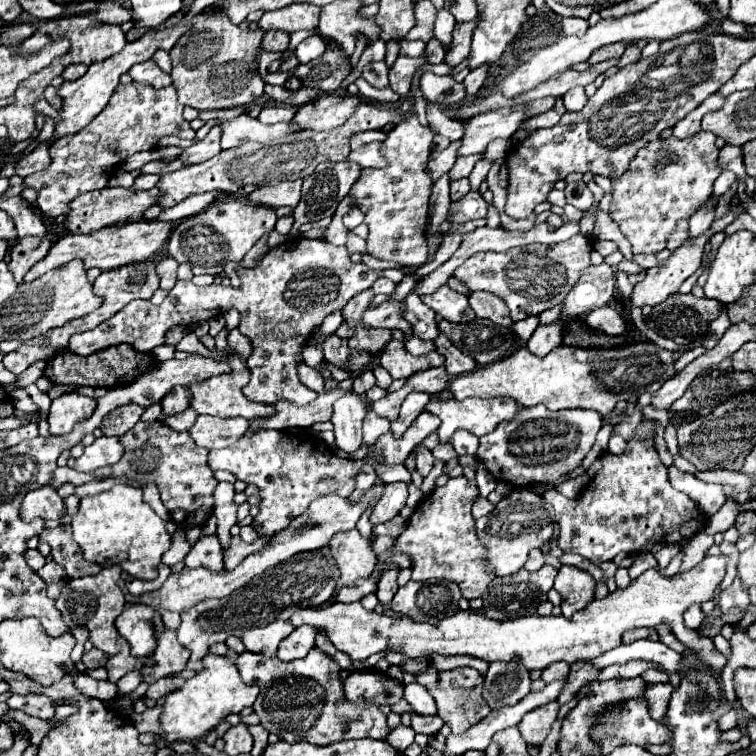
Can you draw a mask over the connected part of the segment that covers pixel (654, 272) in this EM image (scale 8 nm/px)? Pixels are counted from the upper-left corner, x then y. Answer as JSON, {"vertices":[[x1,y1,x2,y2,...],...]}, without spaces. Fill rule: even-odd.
{"vertices":[[729,206,729,212,727,212,723,218,715,220,713,226,711,226,711,230,709,230,707,234,701,234,695,242,687,240,687,242,685,242,685,250,675,250,675,252,671,254,671,258,667,258,661,266,649,268,645,280,639,282,639,284,635,284,633,294,631,294,631,304,633,304,633,306,639,306,639,308,643,308,643,306,651,306,651,308,653,308,653,306,665,302,667,296,675,294,675,292,679,290,679,286,681,286,693,272,697,272,697,270,701,268,701,256,703,256,703,246,705,246,705,242,707,242,715,232,725,230,725,228,735,220,735,216,737,216,741,210,743,210,741,206,739,206,739,208,731,208,731,206]]}

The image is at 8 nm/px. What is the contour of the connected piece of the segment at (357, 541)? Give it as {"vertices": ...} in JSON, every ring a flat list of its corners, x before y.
{"vertices":[[357,530,339,532,329,542,329,550,335,558,335,564,341,572,337,578,337,590,345,586,353,586,357,580,367,580,375,566,377,558,371,552,371,540,363,538]]}

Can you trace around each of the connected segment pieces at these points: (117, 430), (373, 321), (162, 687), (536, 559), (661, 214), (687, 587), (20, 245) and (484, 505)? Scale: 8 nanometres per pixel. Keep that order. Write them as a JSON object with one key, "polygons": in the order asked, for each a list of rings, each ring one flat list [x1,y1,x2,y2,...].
{"polygons":[[[125,404,125,406,119,406,115,410,111,410,105,418,103,418,103,424,101,424,101,432,105,436,123,436,127,430,131,430,139,416,143,414,143,406,139,404]],[[387,300,375,308,369,308,363,316,365,318,365,326,371,326,371,328,387,328,387,330,393,330,393,328,399,328,405,332,405,336,411,334,411,324,405,322,401,318,401,302,397,300]],[[159,678,157,682,153,682,151,686,149,686,149,690,147,690,147,698,153,698,153,700,159,700,161,696,165,696,165,694,169,694,169,692,173,692,175,690,175,686,173,686,173,682,171,680,167,680,167,678]],[[531,550,529,552,529,560,525,562,527,570,539,570,545,564,545,556,539,550]],[[699,132,687,140,659,138,639,150,631,168,613,180,609,214,619,224,623,236,631,242,633,254,657,254,665,250,667,238,677,222,691,218,691,214,709,200,713,182,721,174,715,140,715,134,711,132]],[[705,556,697,566,687,572,677,572,673,576,665,576,659,568,651,568,643,572,639,578,631,580,631,584,623,590,615,590,601,600,593,600,587,608,575,612,571,620,565,616,523,616,515,620,491,620,467,610,457,610,453,616,441,620,437,626,421,624,411,618,395,618,387,614,377,614,375,610,365,610,361,602,339,604,333,602,327,608,317,610,299,610,289,622,293,626,311,624,317,630,327,630,329,640,337,650,347,652,353,660,367,660,371,654,381,650,401,650,409,658,425,658,427,654,469,654,483,658,487,662,505,660,509,662,513,656,519,656,527,670,543,670,553,662,577,662,595,658,607,650,613,650,621,644,621,634,631,628,657,628,659,624,669,624,675,638,685,646,693,648,703,664,711,666,715,672,721,672,727,664,725,656,715,650,711,638,701,638,695,630,689,630,683,624,683,612,693,606,711,600,717,586,725,578,729,556]],[[47,234,45,238,23,238,19,240,13,248,11,248,11,262,9,262,9,270,15,276,15,282,21,284,25,274,45,258,45,254,49,252,53,242,53,236]],[[477,498,473,502,471,510,473,510,473,518,481,518,481,516,485,516,485,514,489,514,493,510,493,504,487,498]]]}

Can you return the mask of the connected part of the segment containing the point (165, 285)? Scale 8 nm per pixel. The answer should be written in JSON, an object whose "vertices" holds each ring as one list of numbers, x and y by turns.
{"vertices":[[163,258,159,264,157,264,157,274,159,274,159,280,161,280,161,288,163,290,171,290,177,282,177,262,173,258]]}

